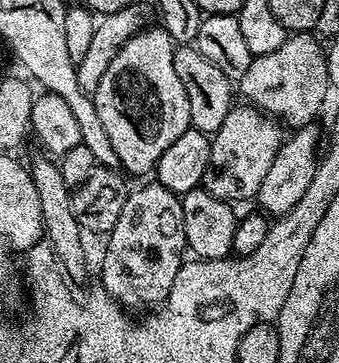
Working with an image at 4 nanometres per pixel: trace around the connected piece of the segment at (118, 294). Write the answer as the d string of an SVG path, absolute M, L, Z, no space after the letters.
M147 181L144 187L130 192L125 201L125 209L121 209L121 217L117 217L117 225L106 236L107 248L103 251L103 283L106 291L120 307L147 307L154 309L169 297L169 289L173 289L173 281L177 281L177 273L183 268L187 242L185 241L185 213L180 196L165 189L158 181Z

